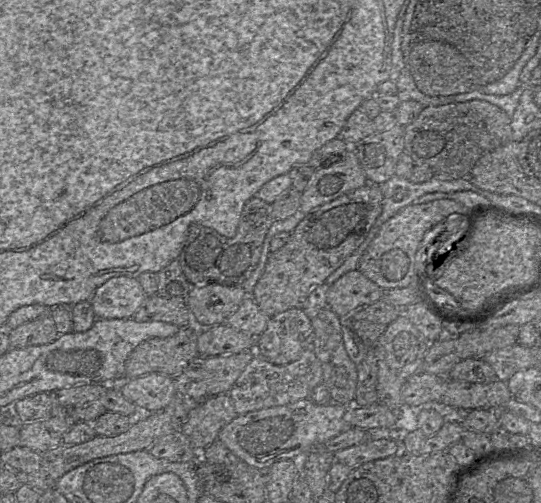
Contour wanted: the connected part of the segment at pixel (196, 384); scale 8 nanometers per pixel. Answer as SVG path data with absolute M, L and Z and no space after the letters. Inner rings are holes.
M254 350L222 356L198 356L177 377L174 378L177 394L189 396L197 402L229 393L249 362L256 355Z

